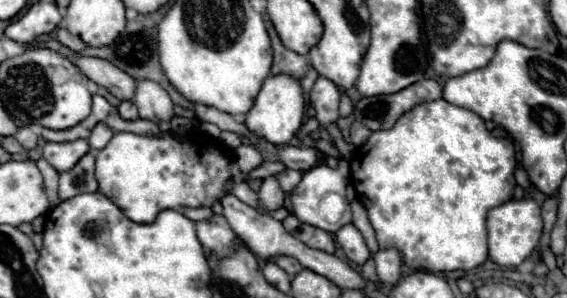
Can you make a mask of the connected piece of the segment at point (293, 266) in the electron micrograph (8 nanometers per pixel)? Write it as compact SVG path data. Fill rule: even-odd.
M284 255L284 257L276 257L274 261L276 261L276 265L280 265L280 267L290 275L290 277L294 277L296 273L300 273L300 271L302 271L302 265L300 265L294 257Z

